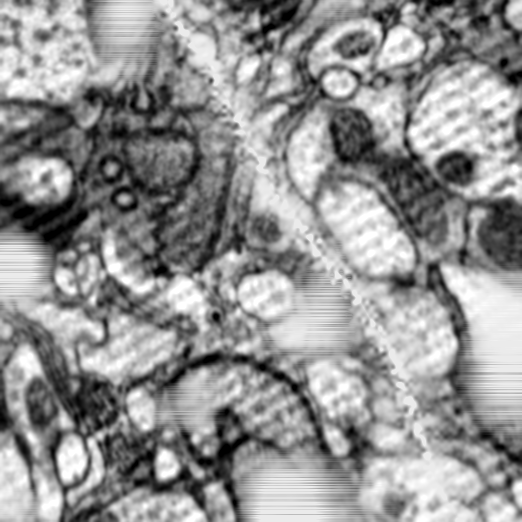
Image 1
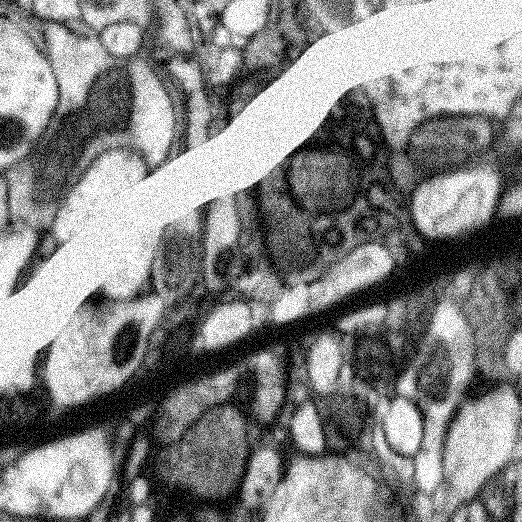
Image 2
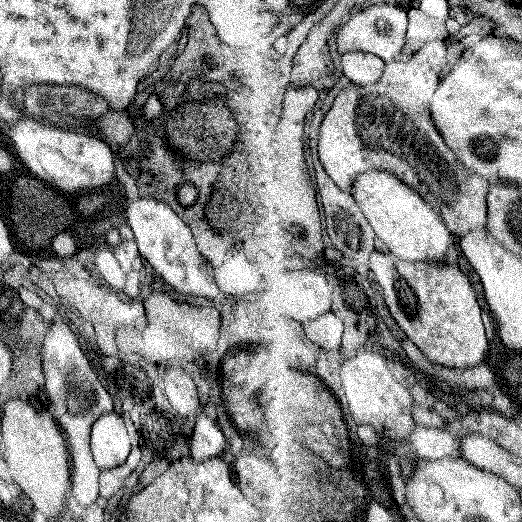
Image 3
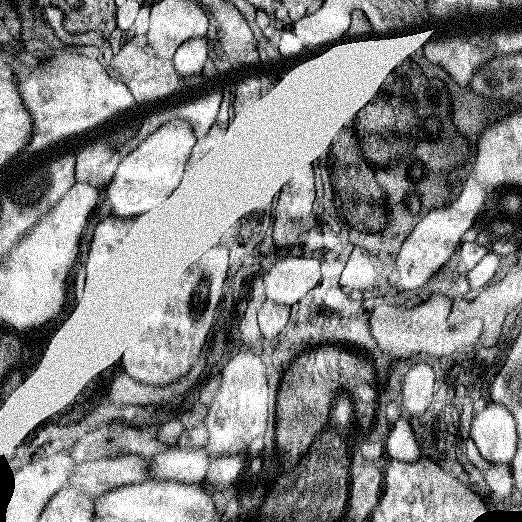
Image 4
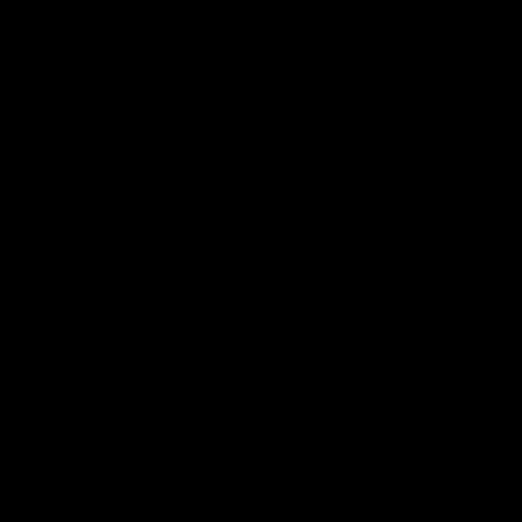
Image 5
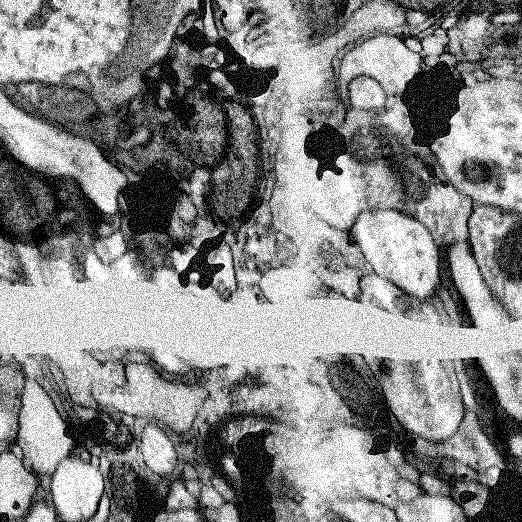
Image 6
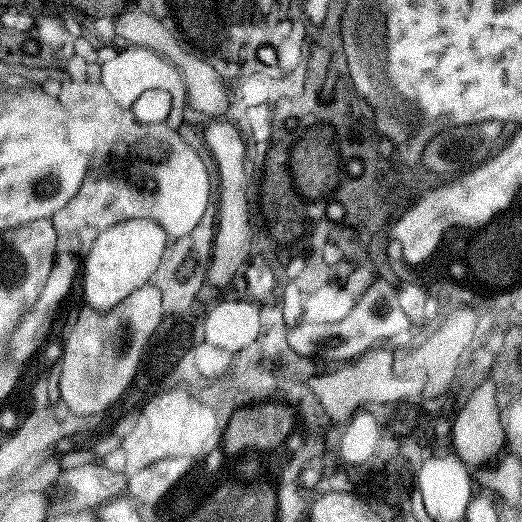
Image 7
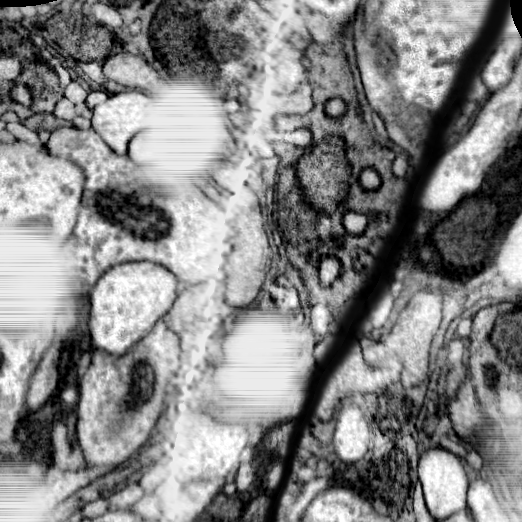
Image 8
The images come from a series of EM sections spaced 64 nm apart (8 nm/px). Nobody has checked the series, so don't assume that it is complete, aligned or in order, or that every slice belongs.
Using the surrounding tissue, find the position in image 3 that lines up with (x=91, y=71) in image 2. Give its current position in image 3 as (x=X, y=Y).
(x=395, y=93)

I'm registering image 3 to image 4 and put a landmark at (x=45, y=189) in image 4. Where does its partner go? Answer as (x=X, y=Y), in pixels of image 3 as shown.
(x=513, y=232)

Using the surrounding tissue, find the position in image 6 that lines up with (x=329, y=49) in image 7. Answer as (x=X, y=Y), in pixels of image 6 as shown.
(x=190, y=18)

